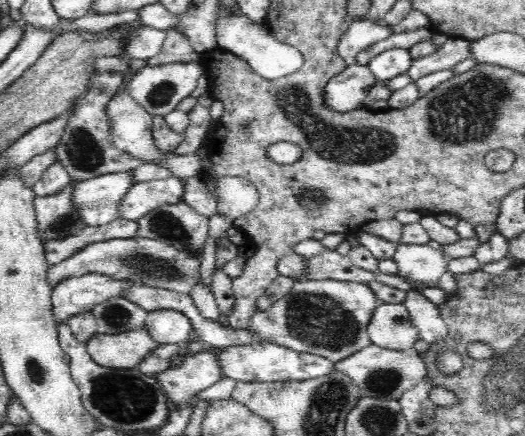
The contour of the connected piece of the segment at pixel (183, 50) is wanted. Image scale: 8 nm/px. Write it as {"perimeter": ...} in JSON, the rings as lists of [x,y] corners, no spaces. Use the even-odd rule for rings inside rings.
{"perimeter":[[[178,26],[167,28],[164,31],[165,40],[161,52],[157,56],[148,58],[148,64],[159,66],[159,64],[169,64],[169,62],[199,62],[201,53],[195,53]]]}

